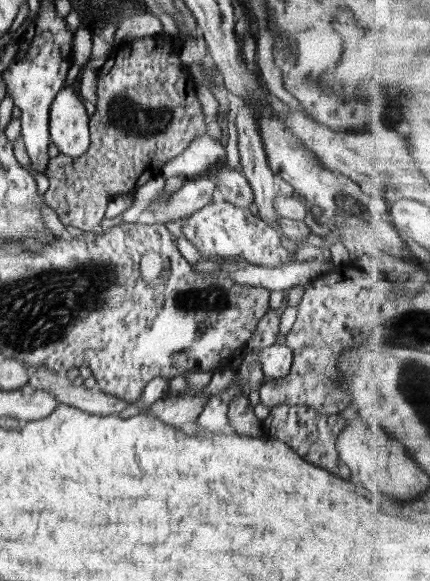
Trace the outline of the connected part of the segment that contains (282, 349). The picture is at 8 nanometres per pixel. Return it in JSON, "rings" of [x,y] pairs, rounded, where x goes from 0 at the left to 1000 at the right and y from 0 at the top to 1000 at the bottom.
{"rings":[[[640,590],[607,602],[586,602],[602,613],[607,635],[619,651],[656,652],[677,639],[681,606],[663,592]]]}

